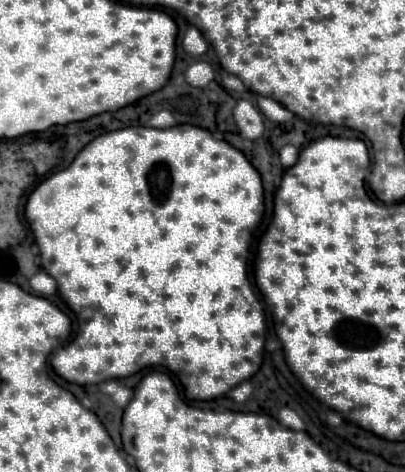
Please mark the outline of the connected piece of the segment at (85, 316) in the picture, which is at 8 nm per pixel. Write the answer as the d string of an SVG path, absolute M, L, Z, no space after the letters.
M129 126L123 130L107 132L89 142L77 158L61 172L43 180L29 196L25 204L25 220L35 234L39 246L43 270L55 278L57 290L67 306L75 312L79 332L69 344L59 348L51 366L57 376L73 384L99 384L105 380L127 378L141 368L165 368L179 384L189 400L213 400L227 394L239 382L249 380L261 366L261 354L265 344L265 316L259 298L247 278L247 256L251 234L263 216L263 186L259 172L247 162L247 158L223 140L215 140L211 132L197 126L173 126L165 130Z

